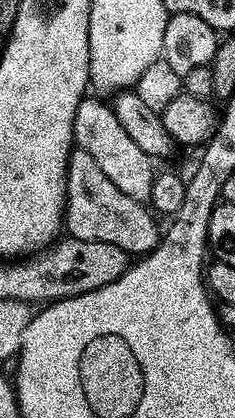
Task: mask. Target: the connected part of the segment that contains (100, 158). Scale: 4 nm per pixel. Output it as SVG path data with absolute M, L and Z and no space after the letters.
M93 95L86 96L75 111L73 139L76 148L87 151L87 155L99 163L103 175L107 175L107 179L111 179L111 183L115 183L123 195L131 195L131 199L142 203L148 202L155 176L154 158L145 153L143 147L131 139L131 135L127 135L123 123L119 123L117 114L108 104L96 101Z

